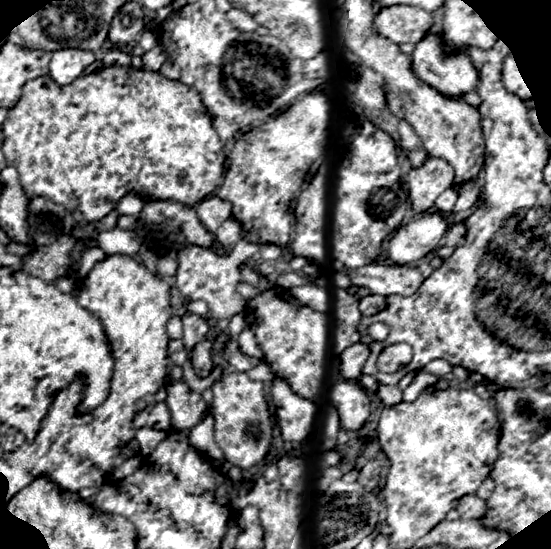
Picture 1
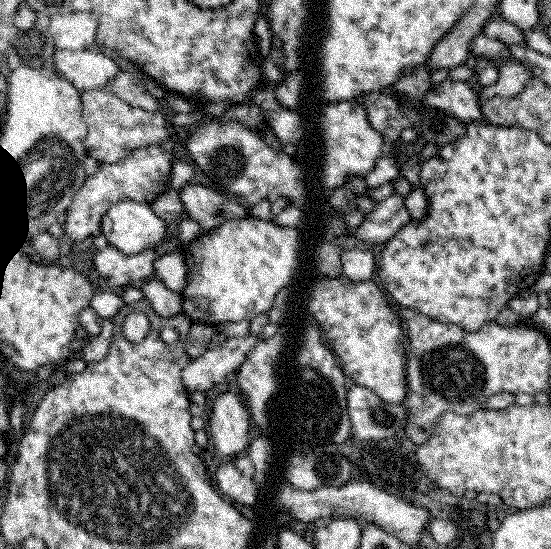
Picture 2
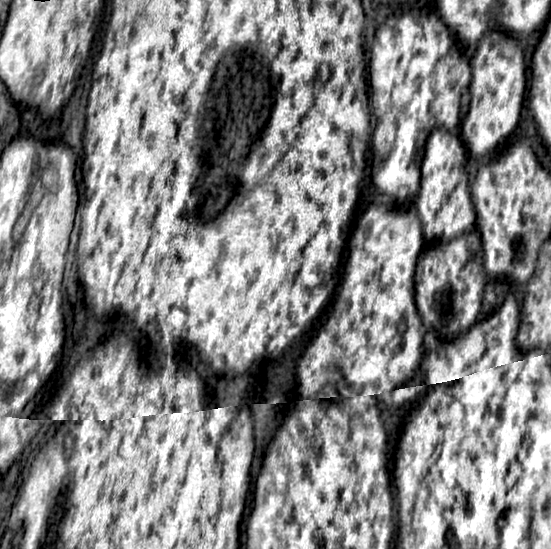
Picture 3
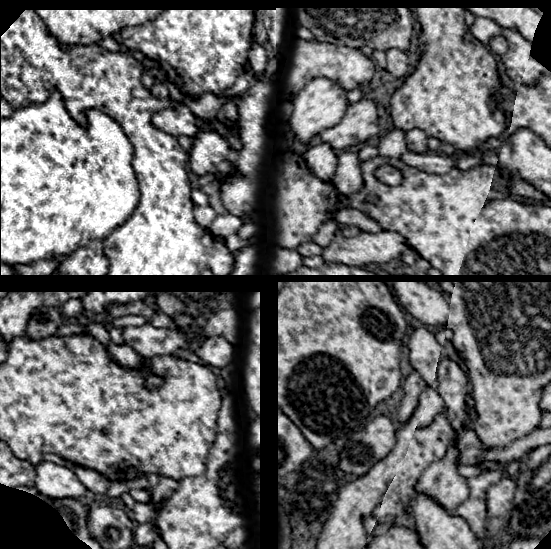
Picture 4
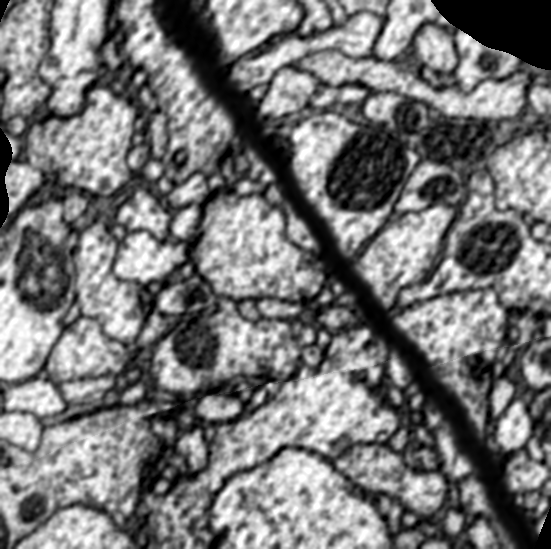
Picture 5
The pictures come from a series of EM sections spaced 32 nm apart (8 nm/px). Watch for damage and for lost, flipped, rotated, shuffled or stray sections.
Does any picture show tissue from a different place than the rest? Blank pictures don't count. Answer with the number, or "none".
3

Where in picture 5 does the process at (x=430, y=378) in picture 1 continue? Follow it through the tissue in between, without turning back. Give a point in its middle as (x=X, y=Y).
(x=137, y=157)

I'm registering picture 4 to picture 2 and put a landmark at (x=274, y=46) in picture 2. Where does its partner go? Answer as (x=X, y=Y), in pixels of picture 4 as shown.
(x=152, y=83)

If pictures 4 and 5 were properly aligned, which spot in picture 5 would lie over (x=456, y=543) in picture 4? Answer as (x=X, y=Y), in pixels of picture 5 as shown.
(x=415, y=2)

